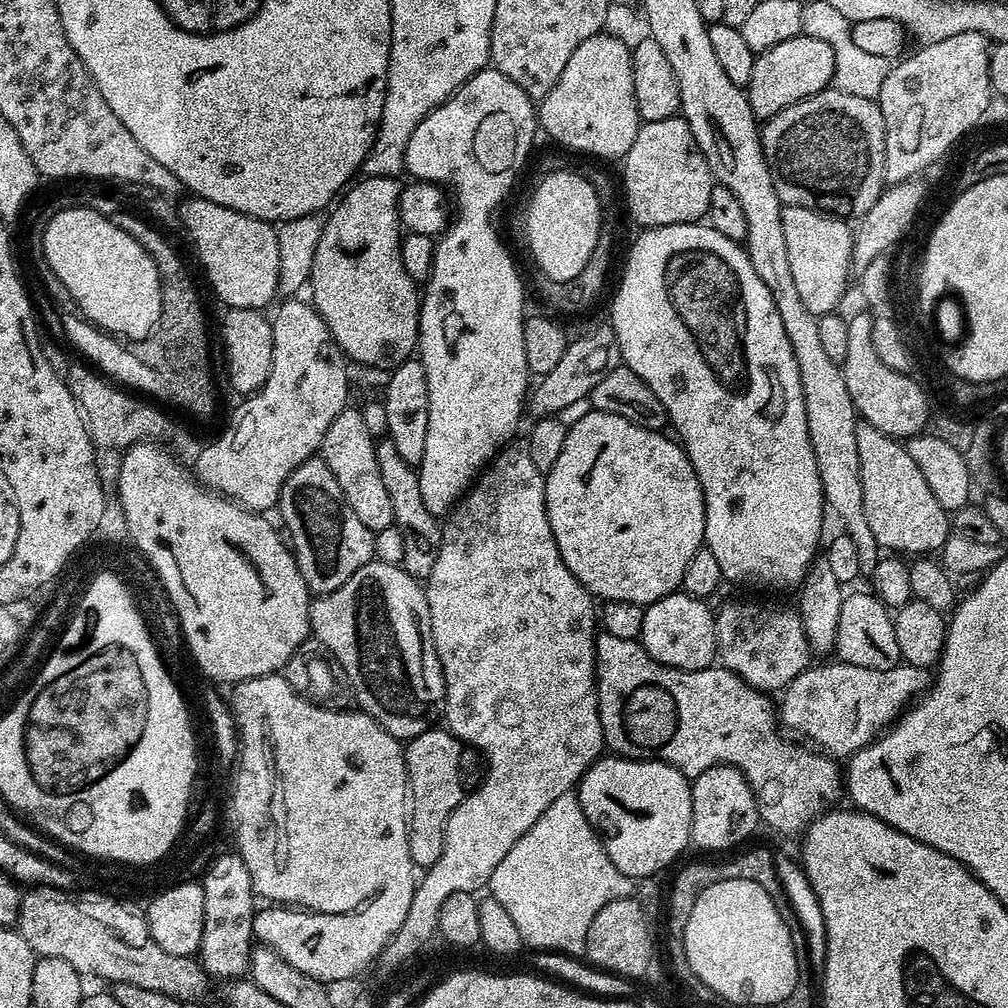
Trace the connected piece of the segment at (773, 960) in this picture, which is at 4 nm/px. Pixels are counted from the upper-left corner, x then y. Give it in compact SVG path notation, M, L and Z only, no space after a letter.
M742 878L714 882L714 886L706 886L702 894L698 894L698 902L694 902L694 910L690 910L690 918L686 918L686 955L692 960L692 968L699 972L702 979L708 981L716 993L732 996L736 1006L743 1004L776 1004L783 1005L784 999L792 993L799 982L802 969L796 957L796 944L792 941L793 929L786 926L782 914L778 914L778 906L758 886L758 882L750 882Z

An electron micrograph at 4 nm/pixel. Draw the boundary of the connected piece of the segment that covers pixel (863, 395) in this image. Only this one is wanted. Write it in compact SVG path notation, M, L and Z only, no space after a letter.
M850 327L850 342L846 349L846 362L842 367L846 390L850 390L850 398L863 423L873 424L878 430L882 430L882 434L901 442L921 435L929 427L930 407L921 381L911 380L908 372L890 370L890 366L886 366L886 362L878 358L874 342L870 342L870 327Z

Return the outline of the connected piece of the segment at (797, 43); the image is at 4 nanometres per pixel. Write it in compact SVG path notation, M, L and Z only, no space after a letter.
M801 34L786 42L778 42L778 46L770 46L765 52L759 53L754 62L754 71L751 72L750 82L746 85L750 110L756 115L757 121L769 120L774 114L786 110L786 106L794 106L794 102L802 102L829 87L833 83L834 74L835 52L831 45L821 39Z

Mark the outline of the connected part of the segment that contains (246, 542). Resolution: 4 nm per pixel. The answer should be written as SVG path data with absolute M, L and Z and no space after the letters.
M145 442L134 444L123 453L124 461L119 462L118 468L124 476L120 476L120 492L124 492L124 508L128 521L132 523L132 532L136 532L136 540L140 540L140 545L144 547L144 552L156 560L156 568L159 572L164 572L164 580L168 588L172 588L172 601L176 608L180 608L180 617L182 617L183 628L188 628L188 641L190 650L196 652L200 659L200 664L204 664L206 670L204 676L224 676L221 685L235 686L242 680L258 678L259 676L270 676L279 673L288 665L290 659L302 643L307 641L310 636L310 625L308 623L308 610L310 607L310 593L306 582L302 578L300 568L296 565L295 555L286 543L285 537L276 533L276 528L267 519L267 515L258 512L249 512L244 516L244 512L236 512L232 504L224 504L224 500L212 500L212 496L204 496L200 493L200 488L192 488L195 479L175 460L167 447L161 446L156 442Z

